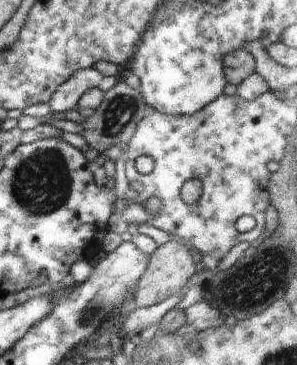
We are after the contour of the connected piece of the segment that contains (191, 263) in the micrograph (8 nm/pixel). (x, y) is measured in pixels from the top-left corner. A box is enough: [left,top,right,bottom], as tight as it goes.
[134,239,198,307]

